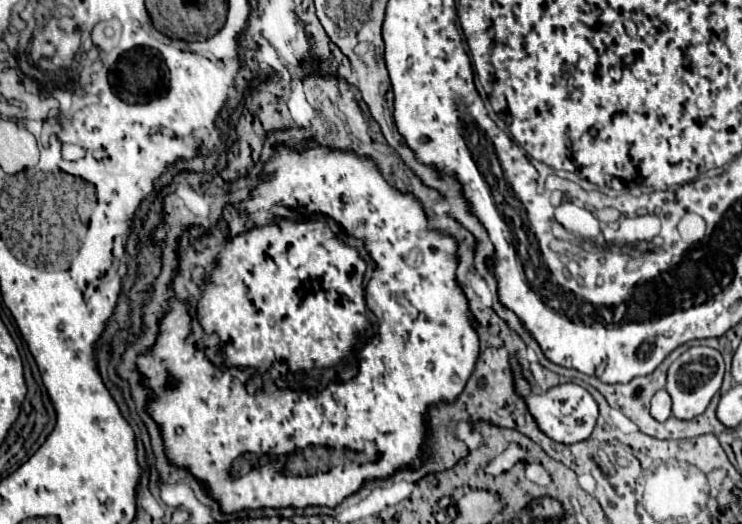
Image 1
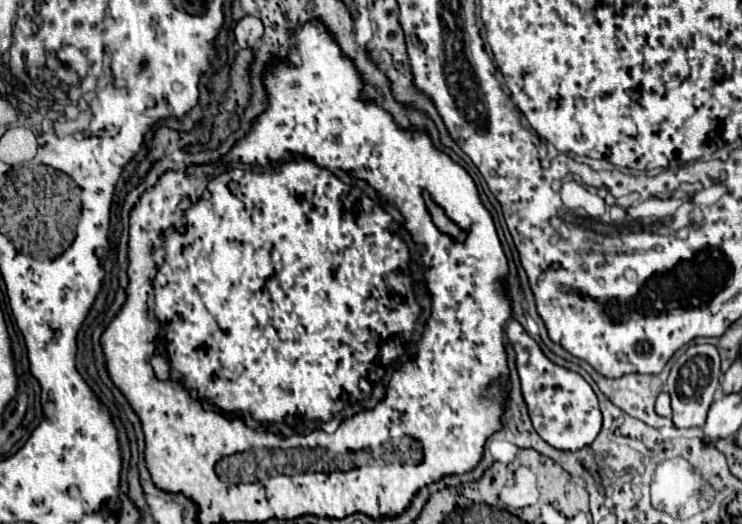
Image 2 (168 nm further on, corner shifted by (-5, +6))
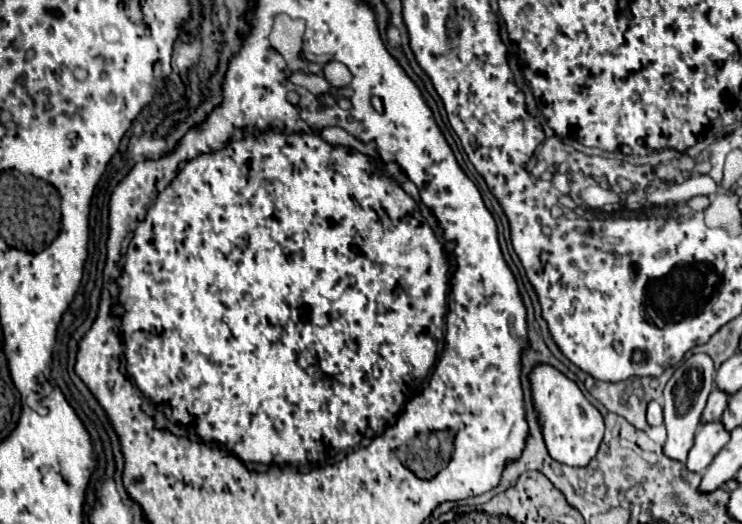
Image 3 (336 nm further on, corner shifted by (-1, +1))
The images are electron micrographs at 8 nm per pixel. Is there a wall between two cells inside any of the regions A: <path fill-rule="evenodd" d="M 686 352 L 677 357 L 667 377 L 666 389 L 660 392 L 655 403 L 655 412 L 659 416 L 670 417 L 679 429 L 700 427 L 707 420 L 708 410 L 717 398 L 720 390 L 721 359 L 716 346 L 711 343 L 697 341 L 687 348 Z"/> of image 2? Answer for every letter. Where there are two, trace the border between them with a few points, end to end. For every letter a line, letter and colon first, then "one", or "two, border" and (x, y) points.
A: two, border (666, 388), (670, 399), (670, 417)

